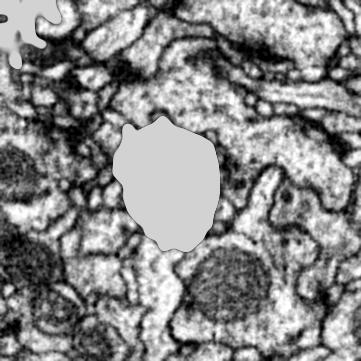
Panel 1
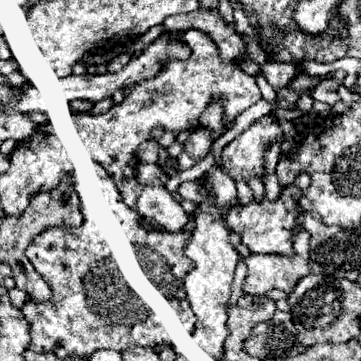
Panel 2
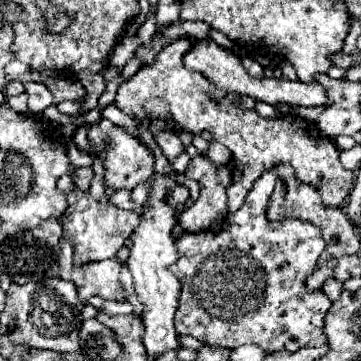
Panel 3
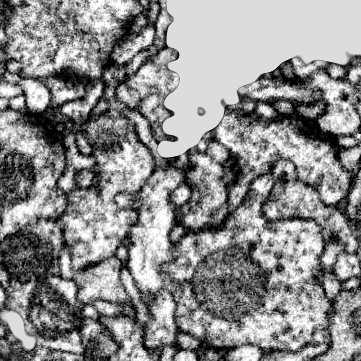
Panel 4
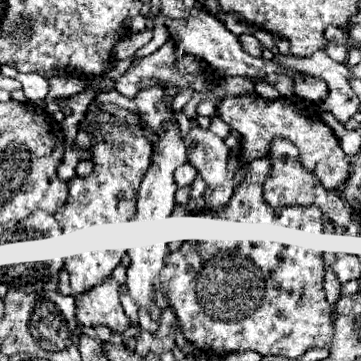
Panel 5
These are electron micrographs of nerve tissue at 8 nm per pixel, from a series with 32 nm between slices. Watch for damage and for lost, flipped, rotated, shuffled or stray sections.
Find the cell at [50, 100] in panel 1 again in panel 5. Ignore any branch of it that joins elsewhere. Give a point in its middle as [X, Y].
[36, 86]

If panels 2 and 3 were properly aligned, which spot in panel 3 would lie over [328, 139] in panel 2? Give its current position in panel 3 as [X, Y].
[40, 143]

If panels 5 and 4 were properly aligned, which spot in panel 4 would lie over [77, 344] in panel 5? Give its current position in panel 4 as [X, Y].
[78, 326]

